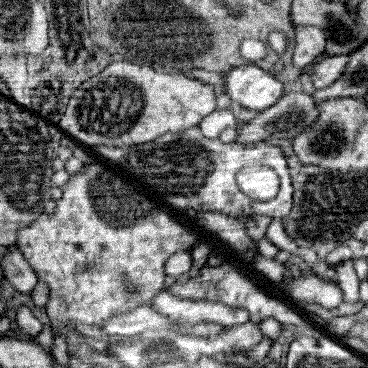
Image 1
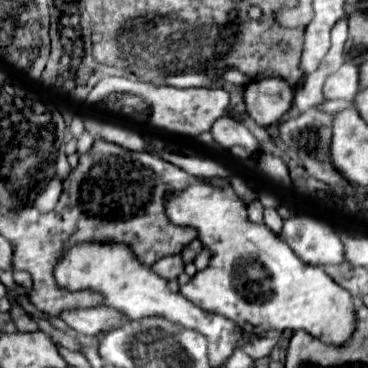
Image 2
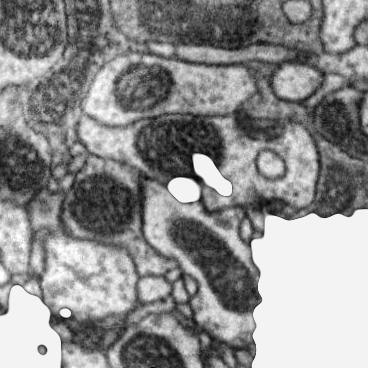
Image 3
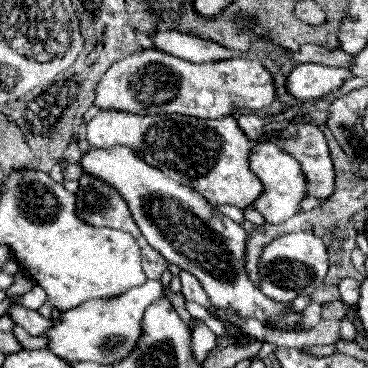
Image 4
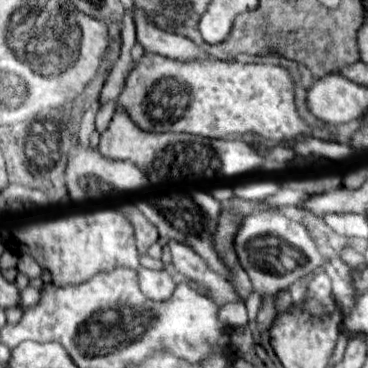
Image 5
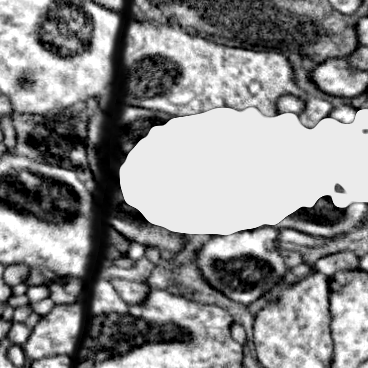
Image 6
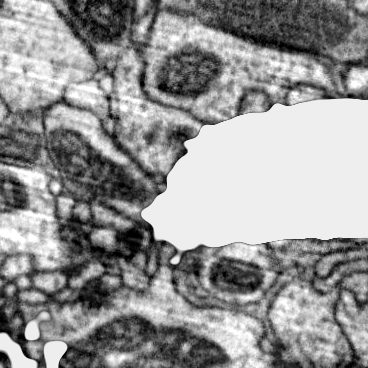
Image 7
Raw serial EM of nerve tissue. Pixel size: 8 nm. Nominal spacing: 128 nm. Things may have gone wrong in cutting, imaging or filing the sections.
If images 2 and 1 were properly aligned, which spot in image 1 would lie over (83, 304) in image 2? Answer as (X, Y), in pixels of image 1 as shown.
(84, 305)

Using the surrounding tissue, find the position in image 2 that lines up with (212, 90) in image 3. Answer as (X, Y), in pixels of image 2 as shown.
(203, 110)

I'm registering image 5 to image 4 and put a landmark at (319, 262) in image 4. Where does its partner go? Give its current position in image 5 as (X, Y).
(315, 244)

